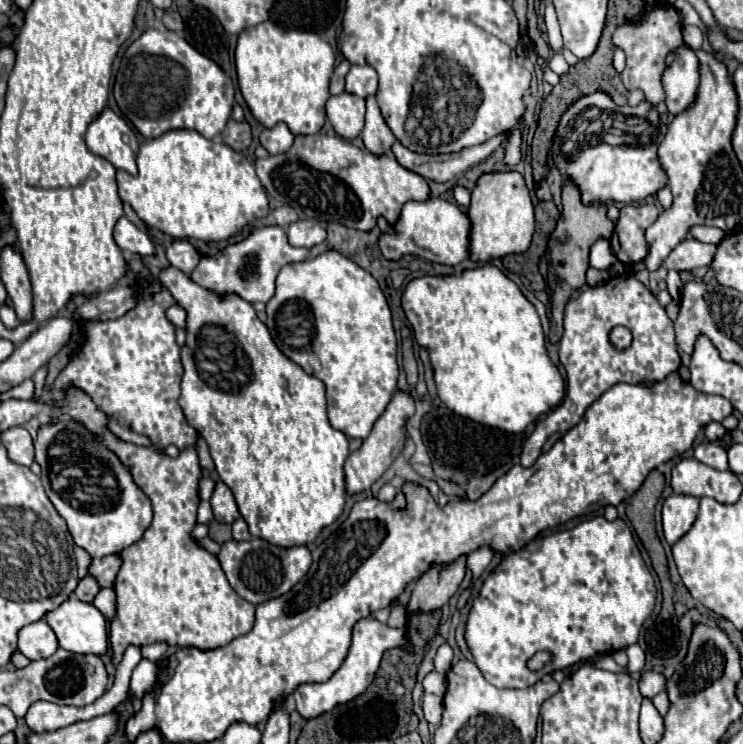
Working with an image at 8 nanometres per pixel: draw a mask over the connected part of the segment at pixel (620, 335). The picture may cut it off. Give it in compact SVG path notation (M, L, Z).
M616 326L616 328L612 330L612 334L610 334L610 340L612 340L612 344L614 344L618 350L626 348L626 346L628 346L628 328Z

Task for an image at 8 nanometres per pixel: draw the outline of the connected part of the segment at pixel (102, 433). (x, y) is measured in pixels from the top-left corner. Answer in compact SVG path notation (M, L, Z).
M66 386L64 398L50 402L50 408L50 424L60 422L60 416L68 416L98 438L102 446L114 452L154 508L152 524L144 536L118 552L122 566L114 582L116 616L110 622L112 664L118 666L128 646L146 646L164 640L170 646L210 650L246 634L254 624L254 604L240 598L230 588L216 556L198 546L192 538L200 504L198 482L202 478L195 446L188 447L178 458L170 458L158 450L120 440L110 432L106 412L102 412L94 400L76 386Z

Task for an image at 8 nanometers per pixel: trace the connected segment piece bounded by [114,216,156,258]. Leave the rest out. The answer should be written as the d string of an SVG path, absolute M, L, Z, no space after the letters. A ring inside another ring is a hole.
M122 216L114 228L114 240L116 244L124 250L124 252L132 252L138 256L152 256L154 244L150 240L150 236L142 230L138 230L126 216Z

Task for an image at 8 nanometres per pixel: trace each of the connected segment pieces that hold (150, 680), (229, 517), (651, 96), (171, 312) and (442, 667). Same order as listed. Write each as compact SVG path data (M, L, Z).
M142 658L138 662L138 666L132 672L132 682L130 682L130 690L128 696L132 698L144 698L144 694L148 694L156 684L158 684L158 674L160 674L160 666L158 662L146 660Z
M224 482L216 484L214 494L210 498L210 504L212 504L212 510L214 510L216 522L234 524L240 518L240 512L238 512L238 506L234 502L234 496L232 496L230 488Z
M654 6L648 12L648 18L644 18L638 24L622 24L616 28L612 36L612 44L626 54L626 68L622 72L622 82L628 90L640 88L644 90L644 96L648 102L658 104L664 100L664 86L662 86L662 74L664 74L664 58L670 50L680 48L682 42L682 22L674 6Z
M178 305L171 306L166 311L166 316L177 327L186 329L186 312Z
M442 644L438 648L438 654L434 658L434 664L436 664L436 672L440 674L448 674L450 672L450 664L452 664L452 648L448 644Z

